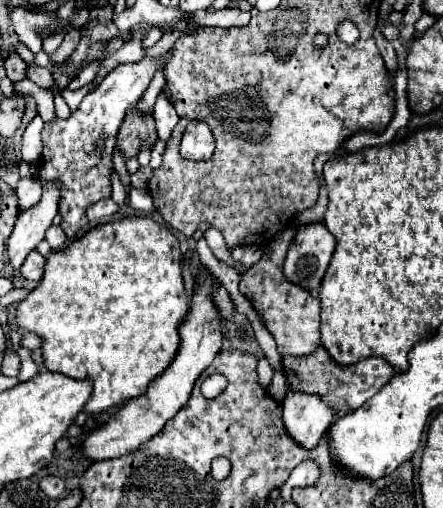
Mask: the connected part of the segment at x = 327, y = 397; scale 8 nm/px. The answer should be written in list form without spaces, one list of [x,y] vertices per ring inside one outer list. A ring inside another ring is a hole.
[[[318,347],[314,353],[304,357],[286,355],[282,357],[282,363],[284,363],[286,379],[292,389],[322,395],[324,401],[328,401],[328,405],[332,405],[338,411],[346,411],[346,409],[354,411],[362,407],[362,403],[374,397],[376,391],[382,389],[386,381],[396,373],[396,369],[390,367],[390,363],[382,357],[368,357],[354,365],[338,365],[324,347]]]

